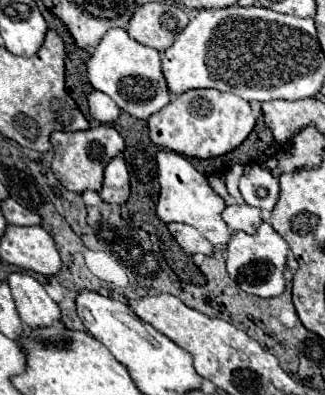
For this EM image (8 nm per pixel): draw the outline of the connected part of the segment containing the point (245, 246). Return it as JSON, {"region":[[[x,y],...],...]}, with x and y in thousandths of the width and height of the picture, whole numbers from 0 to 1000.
{"region":[[[809,562],[785,592],[723,587],[711,613],[698,618],[698,689],[705,699],[760,739],[803,754],[858,749],[877,734],[877,663],[883,663],[889,623],[883,613],[840,582],[834,567]]]}

